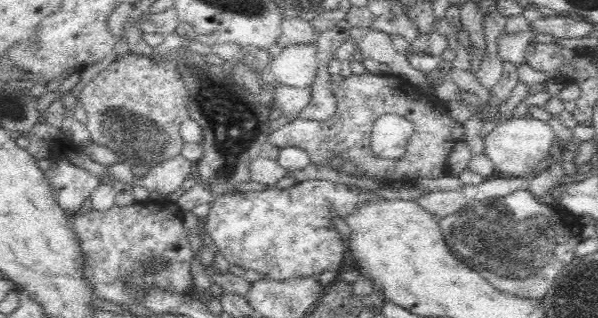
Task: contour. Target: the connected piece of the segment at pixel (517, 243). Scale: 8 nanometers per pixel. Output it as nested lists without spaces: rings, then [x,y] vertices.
[[[522,189],[512,191],[509,195],[490,196],[484,199],[468,202],[465,206],[459,207],[458,211],[454,211],[452,215],[447,215],[446,217],[439,219],[439,229],[442,234],[442,239],[446,244],[446,248],[449,249],[450,254],[458,258],[458,261],[463,263],[466,267],[477,271],[487,282],[492,283],[494,289],[500,290],[508,295],[526,299],[543,297],[554,279],[558,277],[560,271],[562,271],[562,269],[575,258],[574,249],[576,249],[576,246],[582,240],[580,237],[581,227],[582,225],[579,223],[579,218],[568,210],[565,210],[562,207],[557,207],[556,205],[551,206],[549,204],[541,204],[535,200],[530,191]]]

